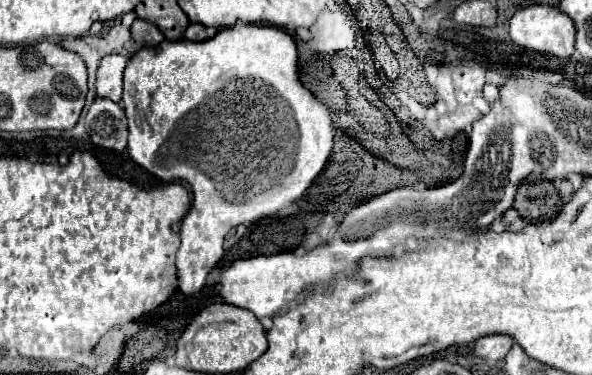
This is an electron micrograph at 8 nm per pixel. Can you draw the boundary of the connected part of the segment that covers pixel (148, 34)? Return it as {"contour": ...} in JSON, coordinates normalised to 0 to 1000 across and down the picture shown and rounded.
{"contour":[[[230,51],[223,61],[220,88],[223,88],[223,104],[240,125],[260,125],[260,120],[277,109],[277,93],[274,93],[270,77],[264,77],[260,67],[253,67],[247,56],[236,56],[236,51]]]}

